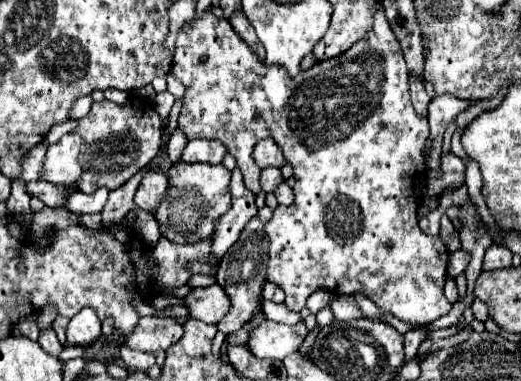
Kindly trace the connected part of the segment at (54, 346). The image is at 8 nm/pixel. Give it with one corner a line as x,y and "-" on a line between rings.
53,329
41,331
41,335
39,335
39,345
41,345
49,355
53,355
53,357
59,357
59,353
63,351
63,345
59,343
59,339
57,339
57,335
55,335

